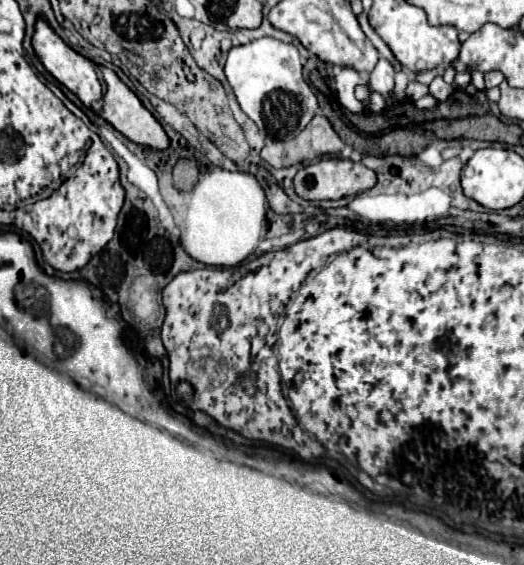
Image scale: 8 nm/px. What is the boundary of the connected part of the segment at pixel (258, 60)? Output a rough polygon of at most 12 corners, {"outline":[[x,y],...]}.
{"outline":[[259,38],[229,50],[241,110],[273,140],[315,116],[293,44]]}

